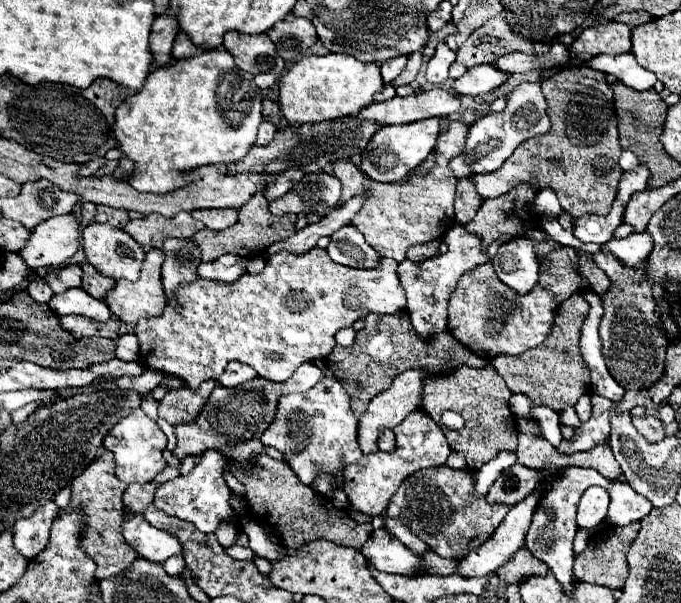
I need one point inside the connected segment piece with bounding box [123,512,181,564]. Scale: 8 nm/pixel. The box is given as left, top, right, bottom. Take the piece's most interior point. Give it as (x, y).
(154, 544)

